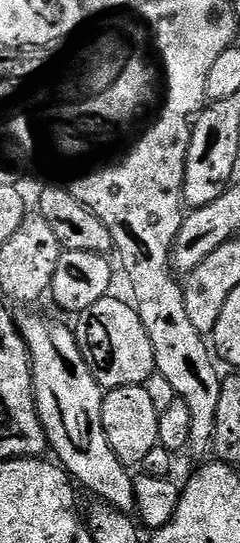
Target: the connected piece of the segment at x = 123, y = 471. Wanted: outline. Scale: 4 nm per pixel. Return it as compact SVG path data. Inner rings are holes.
M18 316L16 327L23 343L26 344L26 353L30 356L30 374L34 387L34 406L38 411L38 418L46 435L49 451L54 451L53 459L65 468L75 485L87 488L101 503L110 504L116 510L127 514L134 512L136 496L134 494L134 476L127 465L116 458L112 446L108 446L108 438L104 434L102 425L102 398L104 389L98 385L96 378L88 370L84 358L78 349L78 343L73 331L52 320L45 320L42 316Z

